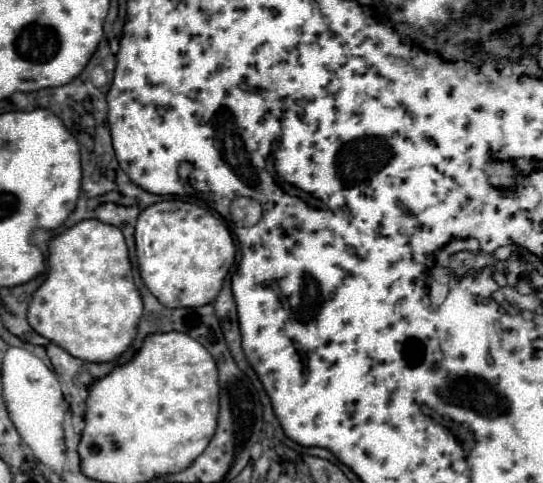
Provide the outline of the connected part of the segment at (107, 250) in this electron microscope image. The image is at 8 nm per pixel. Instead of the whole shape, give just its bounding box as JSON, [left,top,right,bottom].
[27,219,143,363]

